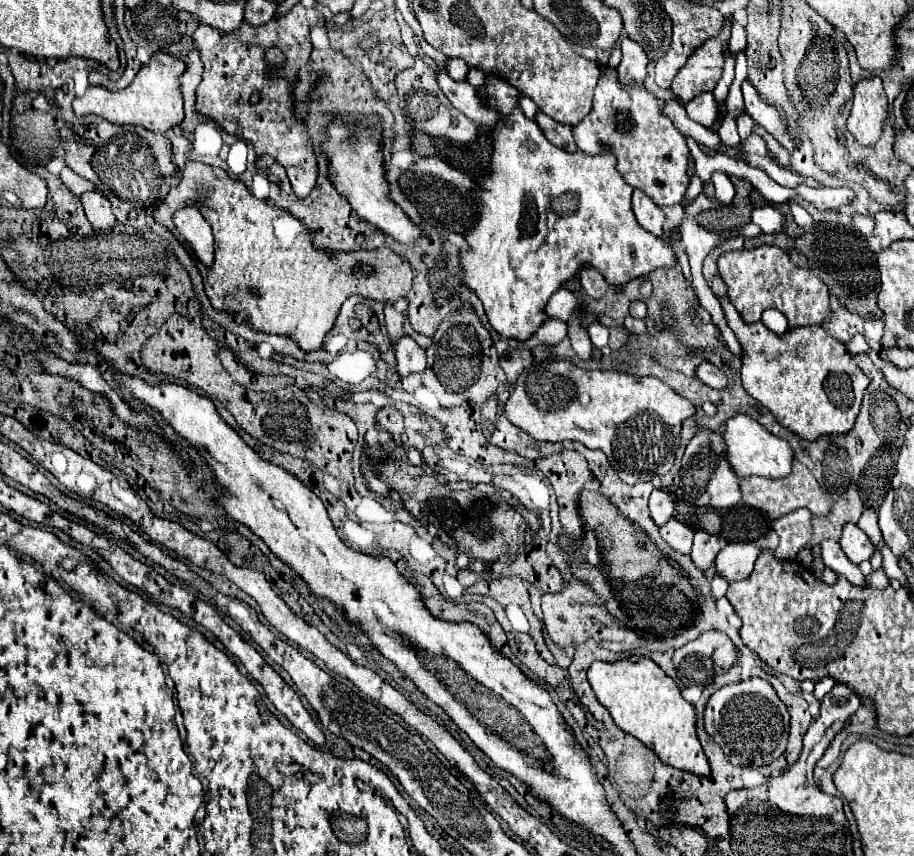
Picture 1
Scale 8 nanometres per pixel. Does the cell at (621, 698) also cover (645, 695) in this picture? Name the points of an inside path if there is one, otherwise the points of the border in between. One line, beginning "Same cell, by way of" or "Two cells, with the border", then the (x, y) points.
Same cell, by way of (633, 695)

